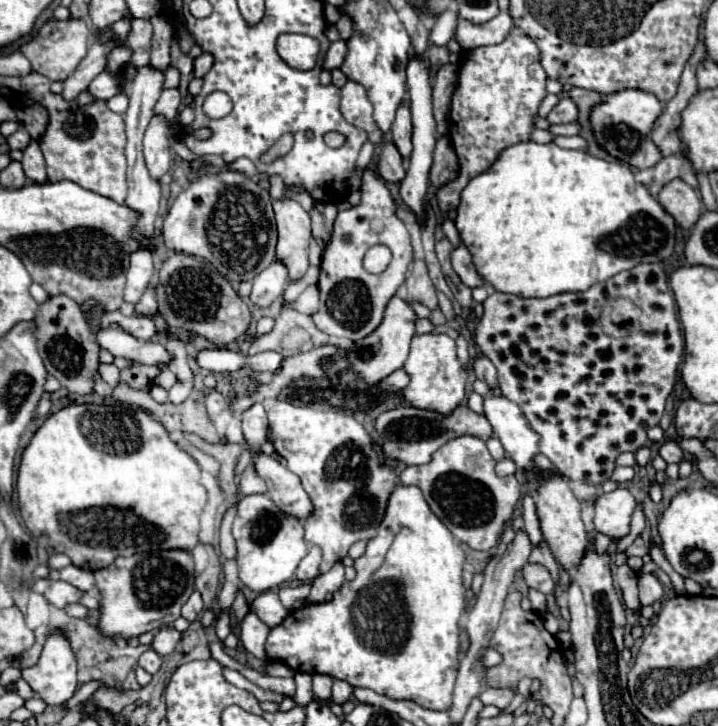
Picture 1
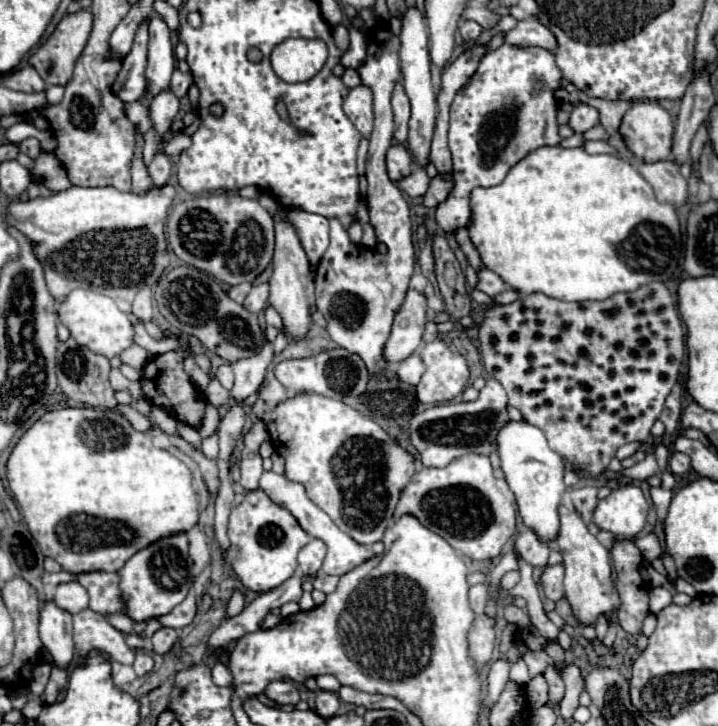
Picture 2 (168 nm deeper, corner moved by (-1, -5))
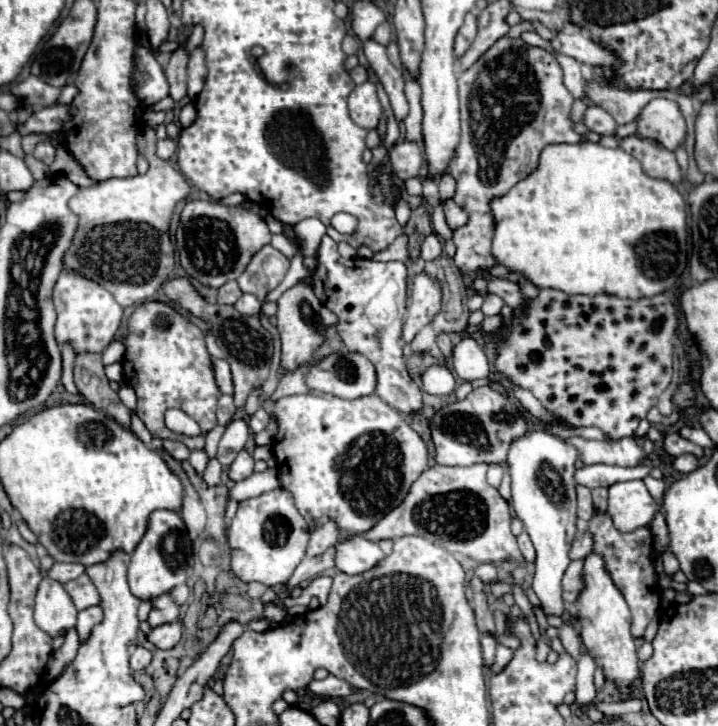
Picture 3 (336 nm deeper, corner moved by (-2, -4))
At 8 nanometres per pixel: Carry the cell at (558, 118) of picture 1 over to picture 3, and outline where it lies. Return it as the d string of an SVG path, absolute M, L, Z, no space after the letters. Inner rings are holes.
M588 106L586 114L584 114L584 124L588 126L588 130L598 132L602 136L612 136L616 130L614 118L600 106Z

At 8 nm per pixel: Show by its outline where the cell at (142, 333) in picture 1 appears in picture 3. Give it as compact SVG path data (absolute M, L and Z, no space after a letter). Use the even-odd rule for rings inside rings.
M62 272L52 298L58 312L56 340L70 342L74 352L104 352L118 332L124 316L124 308L114 300L114 296L96 282Z

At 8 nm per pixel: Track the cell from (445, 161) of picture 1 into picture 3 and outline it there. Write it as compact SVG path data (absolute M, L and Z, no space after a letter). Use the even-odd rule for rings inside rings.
M450 198L450 200L442 200L442 206L444 206L446 222L448 222L448 226L450 226L452 230L456 230L456 228L460 228L460 226L466 224L466 220L468 220L468 218L466 218L466 212L464 212L460 206L456 206L452 198Z

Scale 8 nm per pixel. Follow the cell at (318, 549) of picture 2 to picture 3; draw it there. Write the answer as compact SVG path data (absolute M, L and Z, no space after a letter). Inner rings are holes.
M326 522L324 526L316 528L312 534L310 534L310 542L308 542L308 550L306 550L306 556L320 556L324 554L338 538L338 524L336 522Z

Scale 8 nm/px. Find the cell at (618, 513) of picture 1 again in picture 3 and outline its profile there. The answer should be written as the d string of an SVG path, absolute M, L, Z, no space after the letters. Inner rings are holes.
M642 480L616 482L610 486L608 516L620 532L634 532L652 522L656 502Z

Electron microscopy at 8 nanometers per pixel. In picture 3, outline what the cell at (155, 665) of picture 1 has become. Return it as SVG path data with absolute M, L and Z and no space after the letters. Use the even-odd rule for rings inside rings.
M136 646L132 656L130 656L130 668L132 670L144 670L150 662L152 662L152 652L142 648L142 646Z

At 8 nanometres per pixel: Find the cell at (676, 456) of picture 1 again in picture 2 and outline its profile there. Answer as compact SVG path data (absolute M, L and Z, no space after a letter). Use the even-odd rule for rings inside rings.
M673 453L671 455L671 459L669 459L669 471L673 473L673 475L683 475L683 473L687 473L691 469L691 459L689 459L689 455L685 455L685 453Z

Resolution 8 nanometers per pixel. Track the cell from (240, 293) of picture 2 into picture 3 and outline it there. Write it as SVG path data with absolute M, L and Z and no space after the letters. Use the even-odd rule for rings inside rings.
M230 280L218 288L218 302L220 304L234 304L240 296L242 296L242 290L236 280Z

